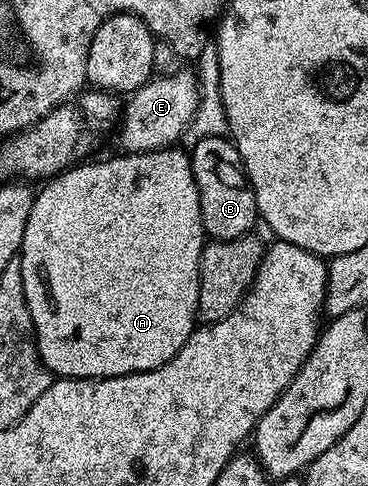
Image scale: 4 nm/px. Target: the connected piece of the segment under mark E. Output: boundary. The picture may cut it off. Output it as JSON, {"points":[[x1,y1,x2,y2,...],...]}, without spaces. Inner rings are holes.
{"points":[[182,68,173,75,150,78,124,99,115,130,120,149,126,154,142,154,176,147,184,139,200,99,201,83,192,69]]}

